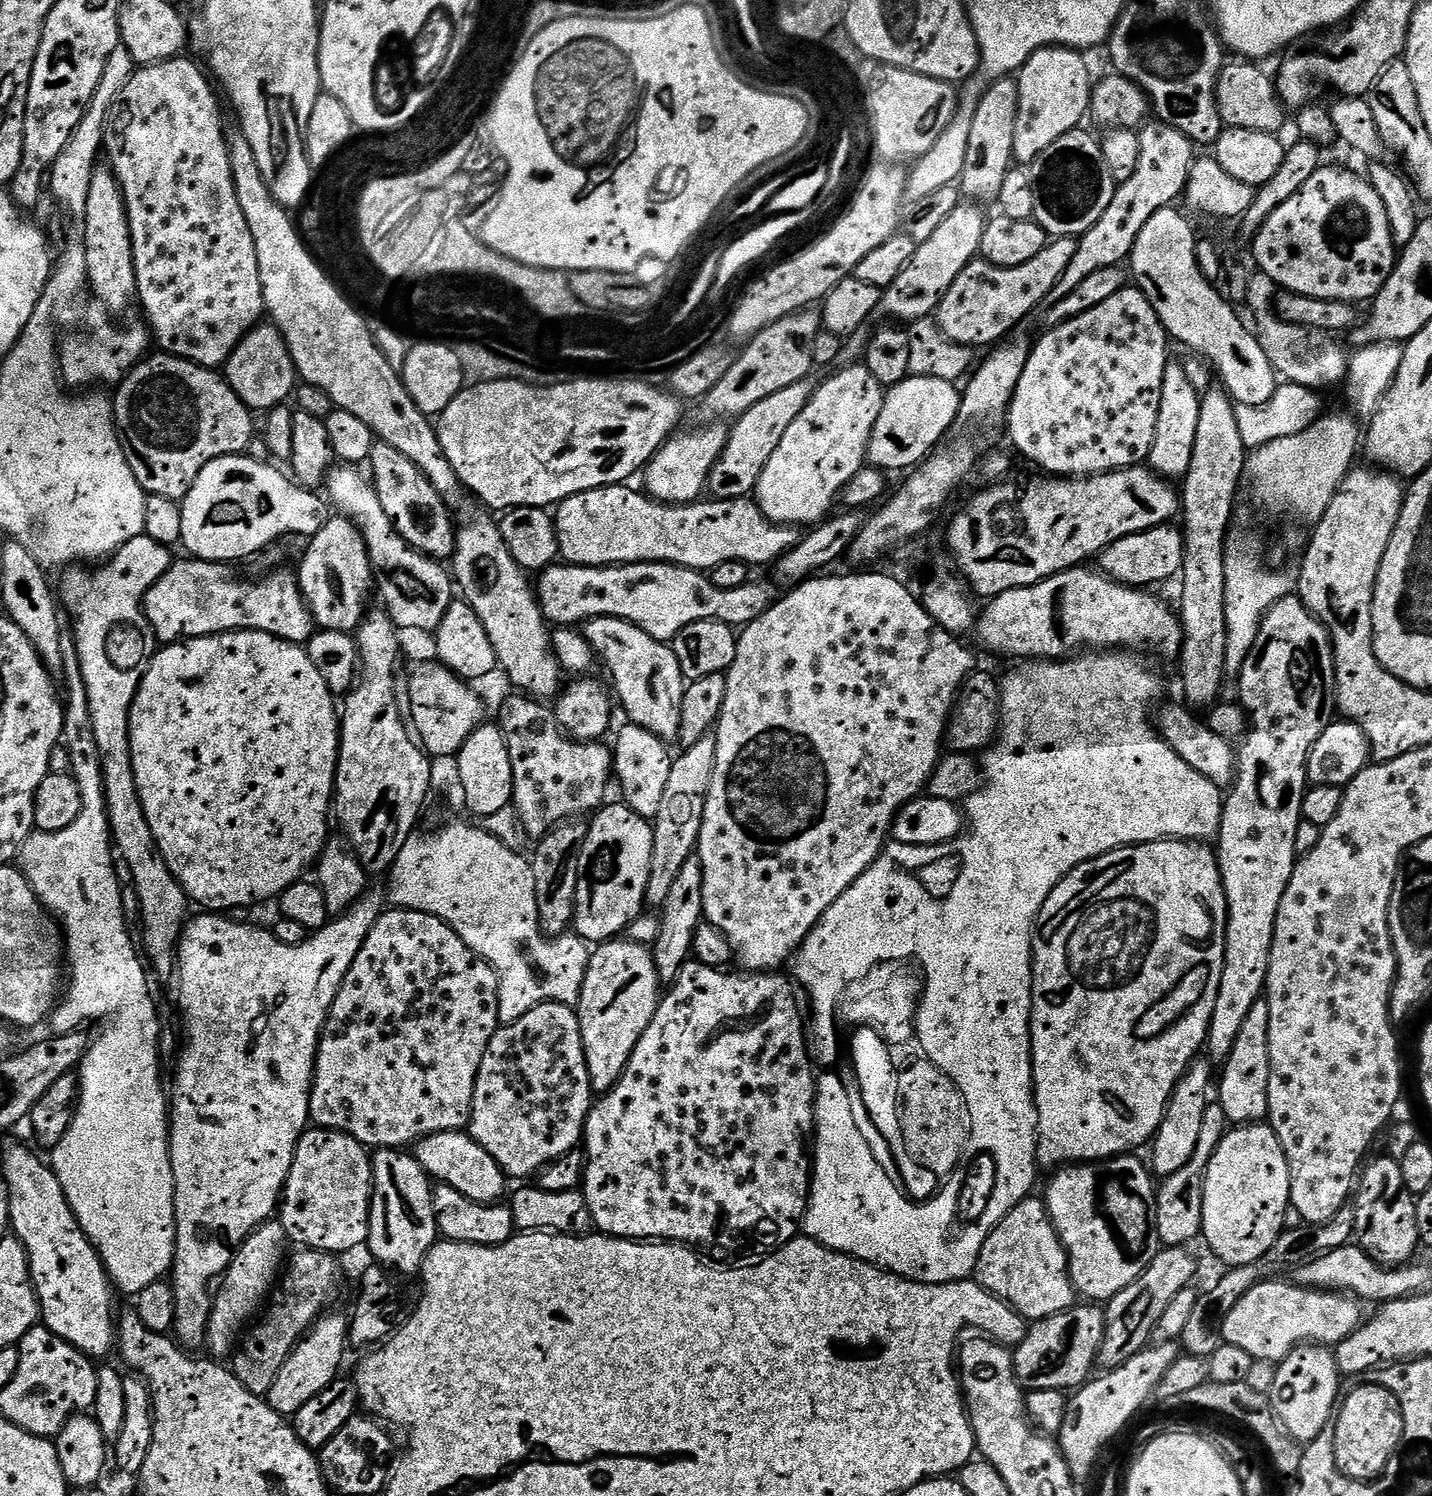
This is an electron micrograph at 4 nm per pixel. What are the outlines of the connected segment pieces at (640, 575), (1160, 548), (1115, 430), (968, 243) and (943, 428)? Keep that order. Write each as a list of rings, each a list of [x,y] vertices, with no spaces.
[[[557,562],[539,573],[538,583],[534,591],[539,599],[544,619],[556,626],[580,626],[585,620],[602,618],[622,618],[650,634],[650,638],[658,638],[670,642],[690,622],[717,620],[723,624],[743,626],[754,622],[771,608],[774,595],[764,584],[749,582],[734,590],[722,590],[714,586],[705,573],[694,568],[680,568],[677,564],[611,564],[609,568],[587,568],[577,564]]]
[[[1171,523],[1160,524],[1157,528],[1142,530],[1138,534],[1126,534],[1126,538],[1118,538],[1098,557],[1099,571],[1120,584],[1130,588],[1147,589],[1148,584],[1160,584],[1171,576],[1179,577],[1184,567],[1184,533]]]
[[[1125,286],[1122,290],[1118,290],[1118,294],[1113,294],[1111,298],[1106,298],[1106,302],[1101,302],[1099,306],[1094,306],[1094,310],[1086,310],[1086,314],[1078,314],[1078,318],[1070,318],[1066,322],[1057,324],[1047,329],[1049,332],[1039,341],[1038,339],[1032,345],[1032,353],[1026,362],[1026,370],[1022,370],[1022,378],[1018,378],[1018,386],[1012,395],[1012,404],[1008,408],[1008,418],[1006,421],[1006,436],[1012,439],[1012,444],[1029,460],[1032,464],[1037,464],[1040,468],[1045,468],[1045,473],[1051,474],[1056,478],[1083,478],[1085,476],[1100,476],[1104,472],[1116,472],[1119,468],[1134,468],[1143,465],[1148,459],[1150,450],[1154,446],[1154,434],[1158,430],[1158,406],[1162,403],[1162,382],[1166,378],[1166,366],[1170,359],[1168,353],[1168,344],[1170,345],[1170,337],[1168,331],[1162,326],[1162,322],[1158,318],[1158,314],[1154,310],[1154,306],[1150,306],[1150,302],[1140,293],[1140,289],[1135,286]]]
[[[961,202],[954,214],[950,214],[950,218],[946,218],[946,222],[934,230],[931,238],[916,245],[916,253],[914,258],[910,258],[906,270],[894,278],[889,288],[883,289],[879,311],[885,312],[892,319],[889,321],[913,322],[926,319],[940,307],[942,298],[950,286],[954,286],[958,274],[962,274],[962,270],[966,270],[966,266],[980,256],[980,243],[986,223],[986,215],[980,208],[983,207],[976,202]]]
[[[910,374],[902,382],[891,385],[884,393],[882,414],[868,443],[867,463],[888,474],[903,468],[915,469],[953,431],[961,395],[955,383],[936,377]]]

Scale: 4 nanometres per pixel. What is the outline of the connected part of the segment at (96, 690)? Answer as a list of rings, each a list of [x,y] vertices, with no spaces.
[[[142,535],[123,544],[114,555],[93,567],[96,568],[93,572],[87,572],[84,566],[69,567],[61,575],[65,576],[60,580],[60,588],[58,584],[59,599],[63,607],[64,604],[68,607],[76,623],[76,653],[86,682],[94,738],[98,738],[102,758],[104,793],[114,848],[122,864],[124,859],[136,883],[136,900],[144,915],[143,951],[146,956],[148,951],[147,959],[150,964],[152,959],[154,972],[156,967],[158,975],[168,977],[174,972],[174,953],[190,916],[190,901],[160,857],[150,822],[146,822],[146,814],[138,798],[130,750],[130,710],[142,678],[148,672],[148,664],[158,651],[158,641],[144,616],[142,601],[150,586],[154,586],[154,582],[158,582],[174,562],[172,554],[166,546]]]

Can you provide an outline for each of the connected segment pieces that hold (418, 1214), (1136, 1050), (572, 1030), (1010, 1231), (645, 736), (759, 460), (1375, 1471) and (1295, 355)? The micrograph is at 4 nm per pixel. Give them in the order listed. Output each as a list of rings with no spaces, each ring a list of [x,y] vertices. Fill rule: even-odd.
[[[381,1148],[372,1156],[372,1205],[368,1211],[368,1242],[366,1248],[367,1251],[372,1251],[372,1256],[376,1259],[373,1261],[377,1265],[383,1266],[389,1273],[395,1274],[395,1272],[401,1272],[404,1276],[415,1277],[420,1269],[424,1267],[426,1254],[438,1243],[438,1229],[436,1227],[436,1215],[434,1214],[434,1202],[432,1201],[433,1191],[433,1181],[430,1179],[428,1173],[425,1172],[423,1166],[416,1161],[415,1155],[395,1148]]]
[[[1155,840],[1149,844],[1132,844],[1129,848],[1116,848],[1113,852],[1102,854],[1095,860],[1087,860],[1085,864],[1080,864],[1046,898],[1042,906],[1040,916],[1036,919],[1035,932],[1032,937],[1032,1082],[1036,1090],[1036,1109],[1038,1110],[1038,1142],[1036,1143],[1036,1158],[1041,1169],[1059,1169],[1061,1166],[1071,1166],[1081,1162],[1099,1162],[1101,1160],[1111,1160],[1114,1156],[1135,1153],[1136,1148],[1140,1148],[1149,1143],[1156,1135],[1158,1126],[1166,1114],[1166,1106],[1174,1094],[1180,1080],[1184,1077],[1192,1061],[1201,1055],[1208,1039],[1210,1030],[1210,1018],[1214,1014],[1214,1002],[1218,1002],[1218,986],[1222,982],[1222,966],[1224,965],[1224,955],[1226,954],[1226,930],[1228,929],[1228,903],[1224,893],[1224,883],[1220,873],[1220,861],[1217,853],[1208,849],[1209,845],[1204,842],[1194,840]]]
[[[537,1004],[522,1018],[496,1029],[478,1070],[470,1135],[495,1158],[509,1177],[535,1177],[541,1168],[562,1158],[581,1143],[584,1123],[593,1103],[580,1017],[567,1004]]]
[[[1033,1194],[1018,1202],[1018,1206],[1002,1218],[1000,1225],[986,1238],[974,1273],[976,1283],[1004,1300],[1029,1322],[1062,1314],[1078,1303],[1078,1293],[1068,1269],[1068,1252],[1052,1224],[1047,1203],[1038,1196]]]
[[[628,722],[616,736],[616,744],[611,745],[612,766],[615,783],[620,783],[623,803],[628,805],[634,814],[642,819],[655,821],[658,809],[662,807],[662,793],[666,790],[666,782],[670,778],[673,753],[668,753],[669,745],[659,740],[650,730],[642,730],[642,726]]]
[[[811,379],[794,382],[794,386],[786,386],[786,390],[778,390],[778,394],[770,394],[770,398],[762,398],[750,410],[746,410],[735,421],[728,435],[728,445],[720,455],[720,461],[712,471],[710,492],[721,500],[737,500],[755,493],[758,478],[762,478],[762,470],[766,470],[766,462],[770,462],[770,454],[778,450],[778,442],[786,435],[786,429],[812,398],[814,384]]]
[[[1377,1384],[1351,1389],[1339,1405],[1334,1422],[1335,1464],[1352,1480],[1373,1480],[1384,1472],[1404,1438],[1401,1404],[1392,1391]]]
[[[1256,274],[1249,282],[1249,292],[1246,302],[1252,307],[1252,320],[1254,331],[1262,350],[1266,350],[1266,358],[1276,367],[1277,373],[1289,372],[1291,383],[1301,384],[1307,388],[1325,390],[1343,385],[1348,378],[1349,353],[1344,353],[1340,344],[1328,342],[1329,337],[1322,331],[1313,331],[1302,325],[1292,324],[1281,320],[1274,311],[1274,301],[1278,296],[1277,285],[1273,284],[1267,276]],[[1306,346],[1311,348],[1306,349]]]

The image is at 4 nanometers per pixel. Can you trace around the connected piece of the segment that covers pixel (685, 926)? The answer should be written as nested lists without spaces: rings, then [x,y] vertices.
[[[693,854],[690,858],[686,858],[686,862],[678,874],[678,879],[670,889],[660,916],[660,933],[656,943],[650,948],[654,966],[660,975],[661,985],[671,986],[678,978],[682,966],[689,963],[692,956],[692,939],[703,920],[702,862],[699,855]]]

